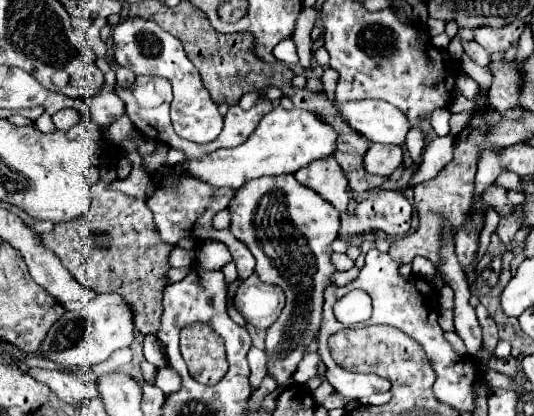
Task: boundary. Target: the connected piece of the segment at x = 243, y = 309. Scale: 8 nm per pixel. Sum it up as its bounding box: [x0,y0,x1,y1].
[234,274,284,330]

